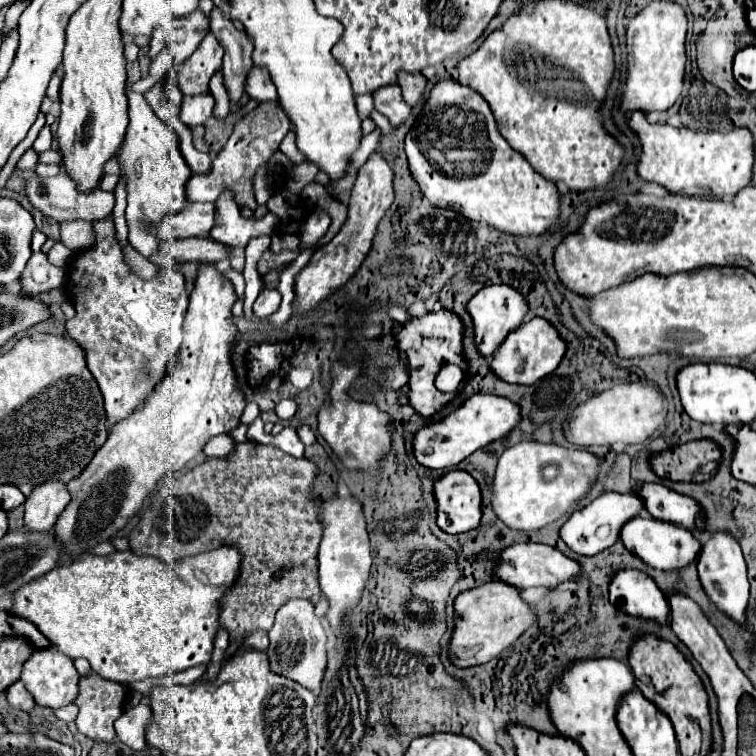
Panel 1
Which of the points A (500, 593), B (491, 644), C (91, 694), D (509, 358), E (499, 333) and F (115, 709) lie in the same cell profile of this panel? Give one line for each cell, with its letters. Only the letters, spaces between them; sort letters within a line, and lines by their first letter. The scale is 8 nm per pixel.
A B
C F
D
E

